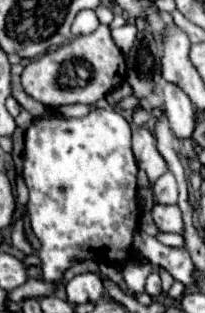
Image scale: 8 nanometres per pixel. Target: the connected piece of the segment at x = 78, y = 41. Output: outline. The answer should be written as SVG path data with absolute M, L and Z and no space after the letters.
M99 24L99 28L87 36L77 36L69 44L31 60L21 74L23 90L37 102L59 108L67 104L95 104L105 98L115 86L125 82L125 58L115 46L111 28Z

